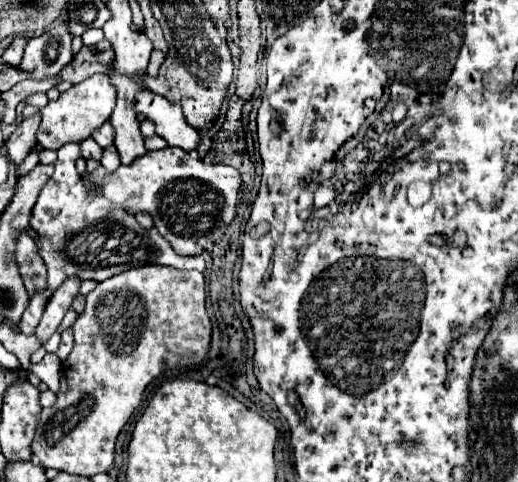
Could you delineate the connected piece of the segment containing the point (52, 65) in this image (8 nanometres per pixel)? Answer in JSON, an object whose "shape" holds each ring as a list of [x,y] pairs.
{"shape":[[[67,24],[53,26],[39,38],[31,38],[25,46],[23,58],[19,68],[29,72],[33,80],[45,80],[51,76],[57,76],[61,68],[71,62],[71,40]]]}

